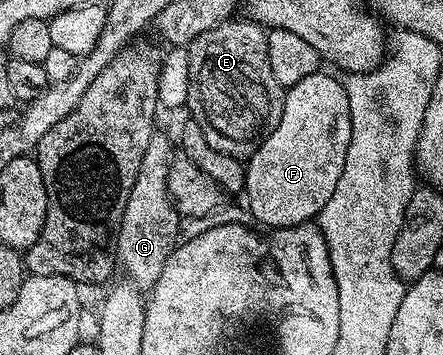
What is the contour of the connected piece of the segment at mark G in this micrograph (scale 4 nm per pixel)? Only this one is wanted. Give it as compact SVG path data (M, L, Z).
M161 130L154 131L147 151L139 164L138 177L127 198L127 207L123 214L117 235L117 259L121 270L128 275L128 281L143 292L152 291L159 275L163 272L167 258L176 248L180 237L180 219L167 190L167 176L175 155L173 146L167 135Z

